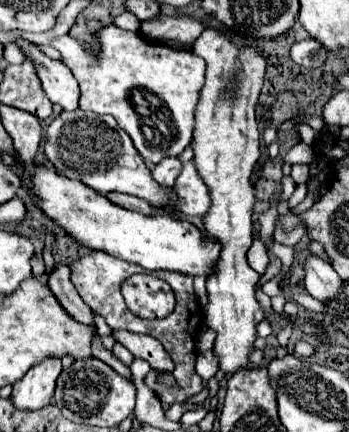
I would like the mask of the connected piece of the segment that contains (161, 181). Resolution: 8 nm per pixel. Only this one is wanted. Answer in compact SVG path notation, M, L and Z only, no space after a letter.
M165 158L161 164L155 166L155 170L151 172L153 180L159 184L159 186L173 186L175 184L175 178L179 176L179 170L181 170L181 162L179 158Z

